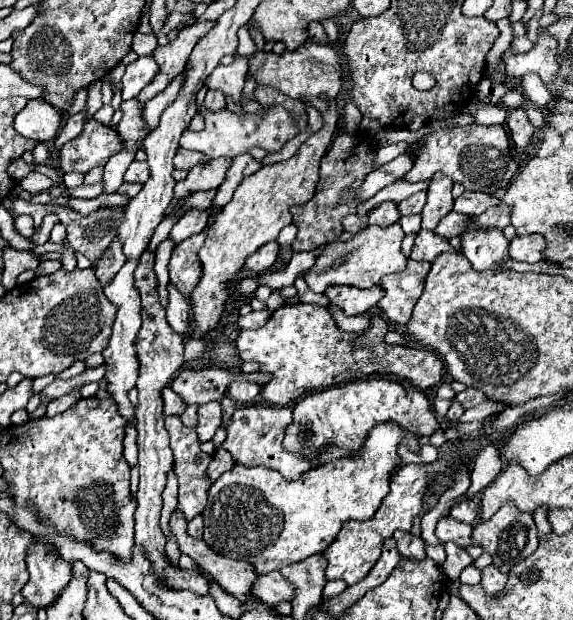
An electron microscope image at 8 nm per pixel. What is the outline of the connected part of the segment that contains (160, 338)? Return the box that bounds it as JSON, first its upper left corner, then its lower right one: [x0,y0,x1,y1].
[134,250,208,594]

